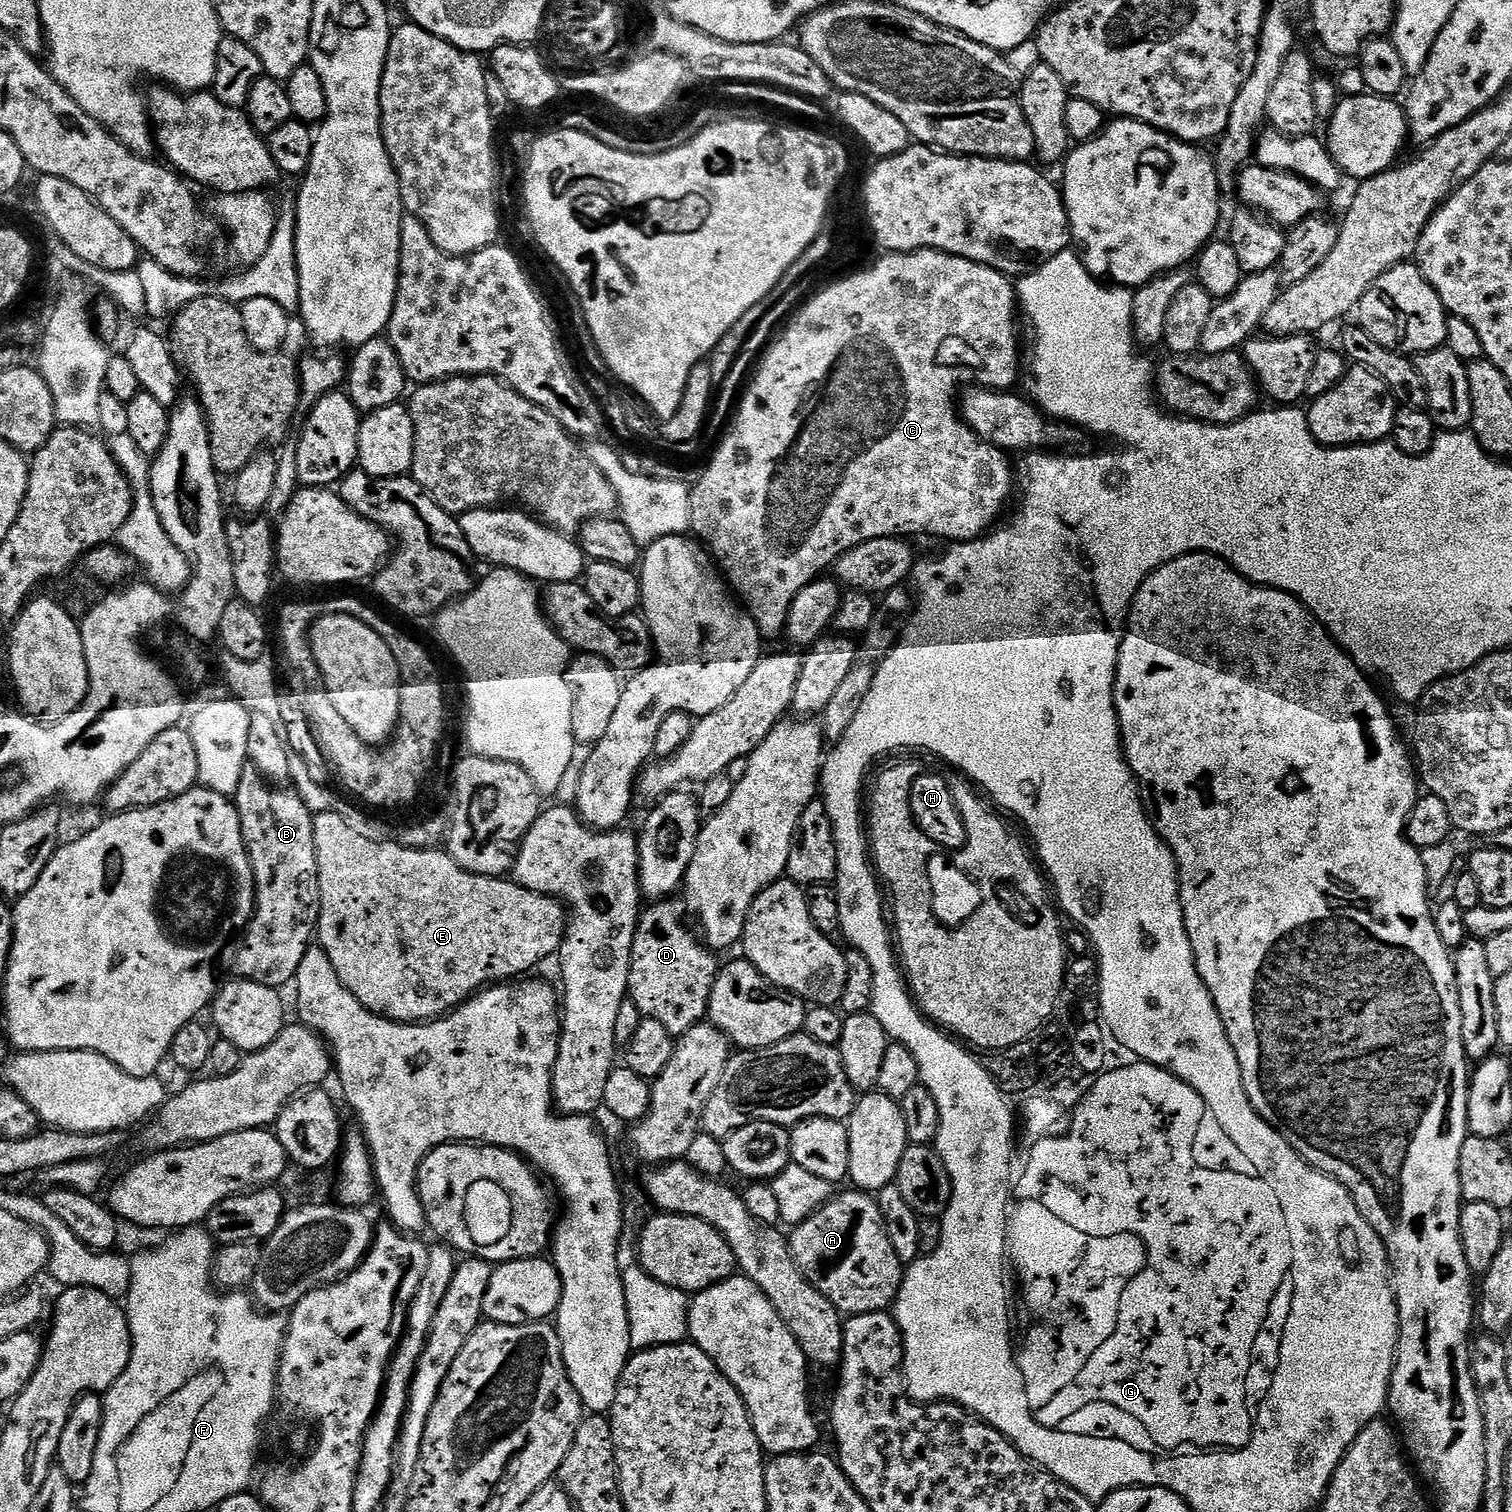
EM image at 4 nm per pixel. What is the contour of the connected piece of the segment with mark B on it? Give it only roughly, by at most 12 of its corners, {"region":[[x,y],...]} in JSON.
{"region":[[245,767],[255,914],[232,964],[291,985],[314,940],[314,814]]}

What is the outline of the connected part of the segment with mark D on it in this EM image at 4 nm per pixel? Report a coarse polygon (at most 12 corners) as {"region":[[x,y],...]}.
{"region":[[676,898],[636,925],[628,996],[674,1038],[707,1017],[717,953]]}

